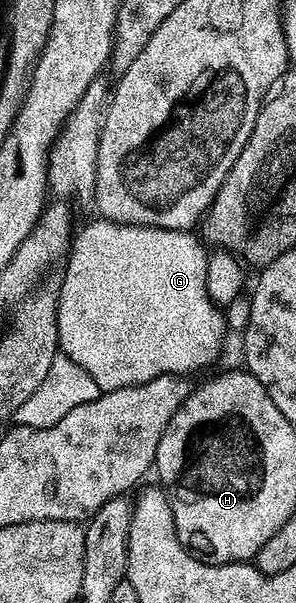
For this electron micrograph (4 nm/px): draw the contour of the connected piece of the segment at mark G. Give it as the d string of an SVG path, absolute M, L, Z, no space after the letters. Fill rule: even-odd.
M96 220L76 230L63 265L61 289L57 293L57 343L60 352L79 363L79 367L83 367L83 371L95 379L102 391L142 385L159 375L190 375L196 369L207 368L220 355L221 344L227 336L222 310L213 304L207 291L207 249L192 237L192 232L184 229L156 229L150 225L120 225L117 221Z

